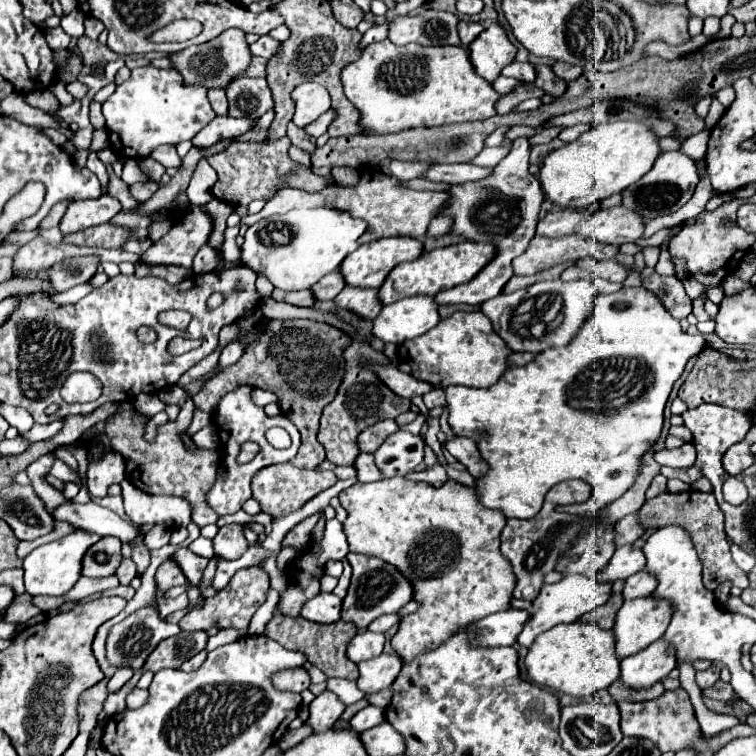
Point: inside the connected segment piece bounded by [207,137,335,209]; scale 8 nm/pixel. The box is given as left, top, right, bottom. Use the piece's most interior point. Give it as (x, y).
(265, 166)

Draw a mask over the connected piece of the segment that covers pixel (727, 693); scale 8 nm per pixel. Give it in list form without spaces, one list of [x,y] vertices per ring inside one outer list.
[[[717,681],[717,685],[705,689],[703,695],[709,697],[709,699],[717,699],[717,701],[729,701],[733,697],[733,689],[731,689],[731,683]]]

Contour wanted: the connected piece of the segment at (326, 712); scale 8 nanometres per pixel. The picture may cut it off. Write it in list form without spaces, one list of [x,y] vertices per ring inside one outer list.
[[[325,689],[311,701],[307,723],[313,727],[315,733],[319,733],[333,727],[343,711],[345,711],[345,703],[335,693]]]

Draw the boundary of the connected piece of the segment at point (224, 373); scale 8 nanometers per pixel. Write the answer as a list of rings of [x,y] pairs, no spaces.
[[[293,319],[293,321],[269,321],[265,327],[265,333],[257,343],[245,345],[245,355],[221,369],[217,377],[213,377],[195,397],[195,405],[207,413],[215,411],[215,405],[219,399],[235,390],[239,385],[251,385],[259,389],[273,391],[279,397],[279,407],[285,417],[299,429],[301,433],[301,447],[297,457],[293,457],[295,467],[315,469],[325,459],[325,449],[317,441],[317,429],[319,429],[319,417],[323,407],[333,401],[341,379],[343,379],[343,347],[347,347],[351,339],[341,333],[339,329],[333,329],[327,323],[311,321],[311,319]]]

